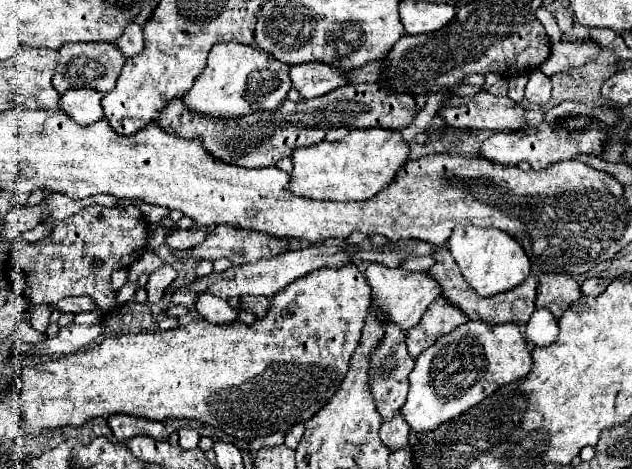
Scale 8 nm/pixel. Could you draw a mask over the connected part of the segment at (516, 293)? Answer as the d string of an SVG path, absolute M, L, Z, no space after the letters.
M441 247L439 253L435 253L435 259L437 259L437 263L429 269L429 273L441 283L441 287L443 287L441 295L447 297L459 309L463 309L469 319L479 319L479 321L485 321L489 325L497 325L497 323L501 325L501 323L511 323L511 321L517 323L517 325L525 325L529 321L531 313L535 311L535 295L537 295L537 277L535 275L529 275L519 287L515 287L511 291L497 293L493 297L479 297L467 285L467 281L463 279L461 271L459 271L459 267L455 263L455 259L451 257L451 253L445 247Z

